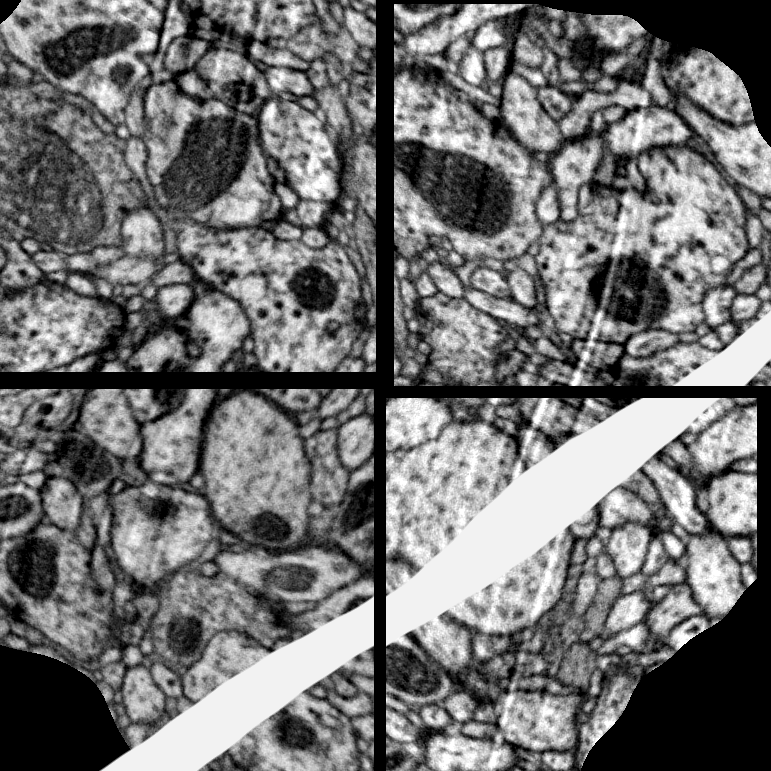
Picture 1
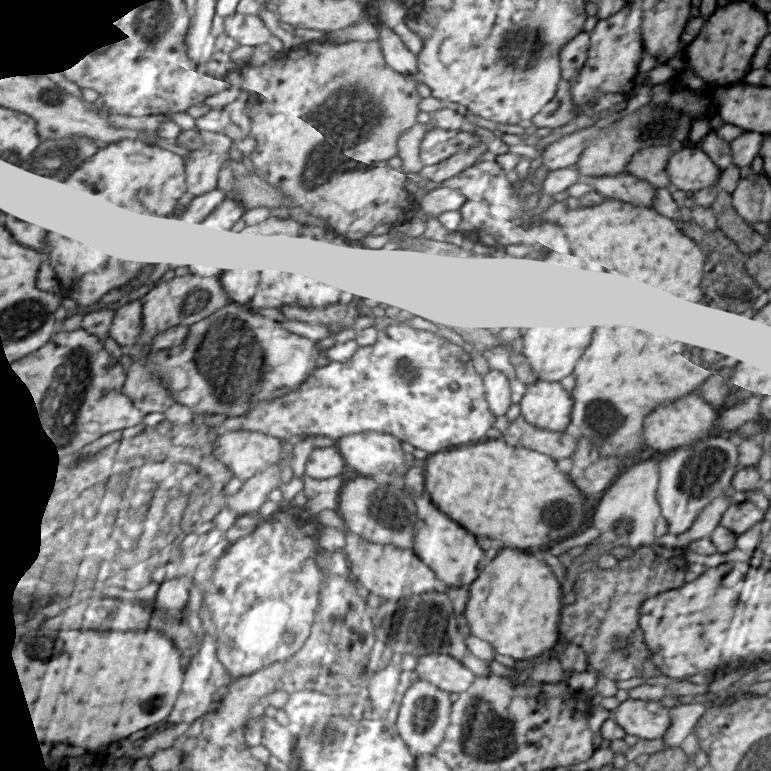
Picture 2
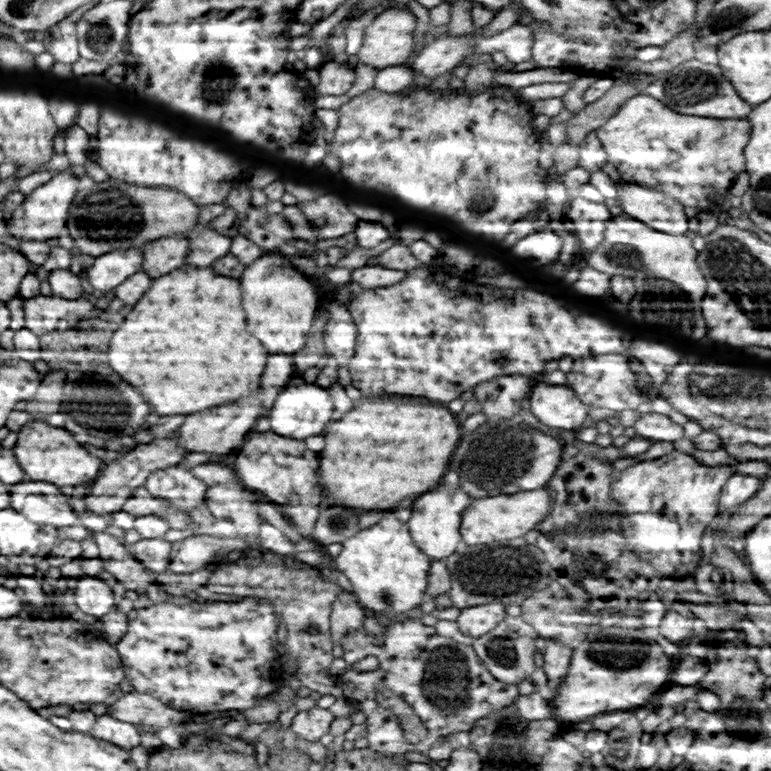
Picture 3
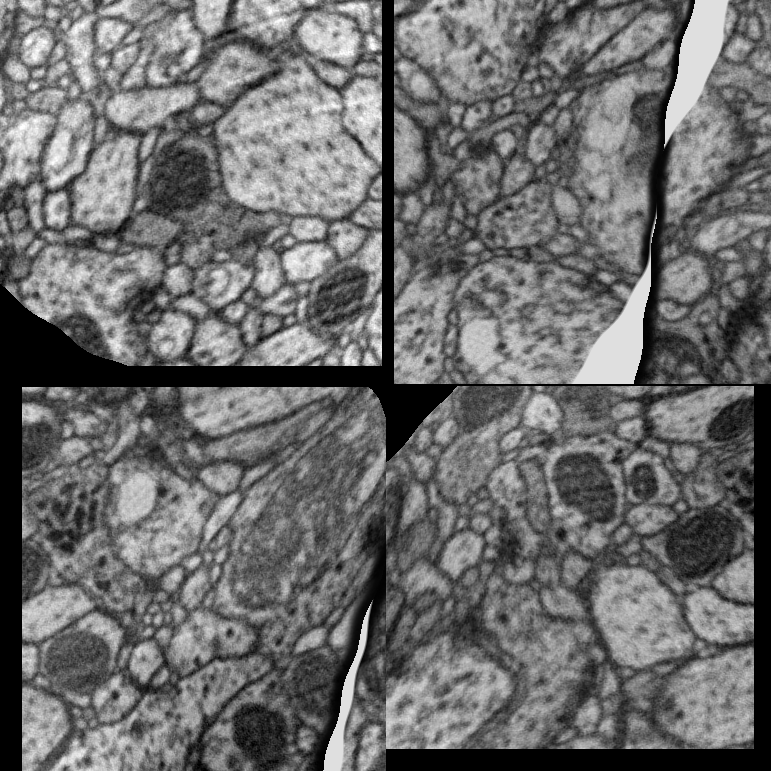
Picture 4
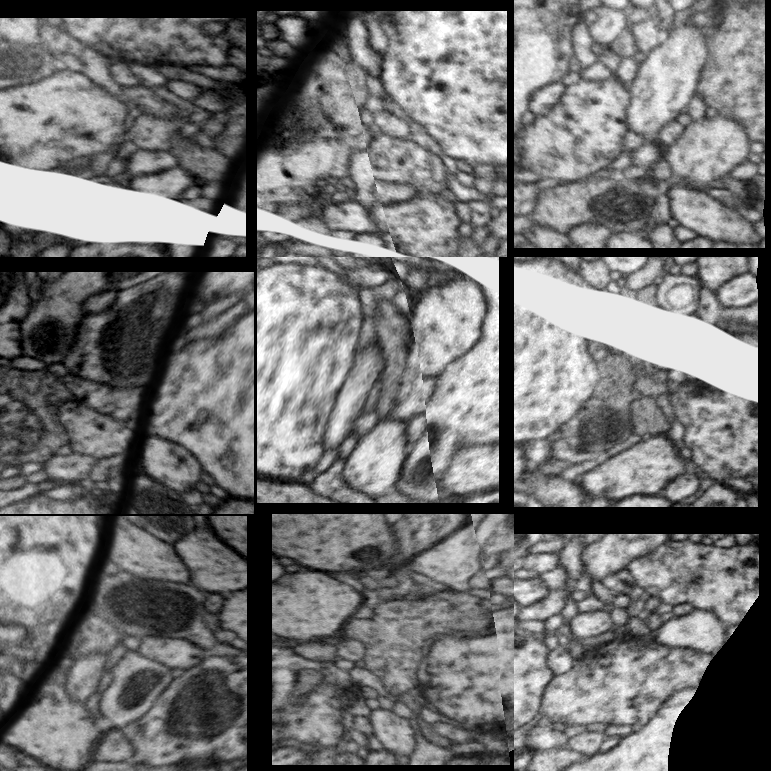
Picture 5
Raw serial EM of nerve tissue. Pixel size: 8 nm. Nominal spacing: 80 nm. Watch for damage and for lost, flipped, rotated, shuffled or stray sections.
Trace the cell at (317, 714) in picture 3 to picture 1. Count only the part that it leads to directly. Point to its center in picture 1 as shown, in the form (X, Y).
(144, 703)

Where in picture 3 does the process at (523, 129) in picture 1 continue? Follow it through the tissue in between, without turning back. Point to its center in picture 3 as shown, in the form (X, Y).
(389, 40)

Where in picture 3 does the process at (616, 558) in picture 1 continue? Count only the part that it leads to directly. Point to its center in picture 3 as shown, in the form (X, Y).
(111, 270)

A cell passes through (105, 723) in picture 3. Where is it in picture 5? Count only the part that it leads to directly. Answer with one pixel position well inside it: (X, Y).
(548, 764)

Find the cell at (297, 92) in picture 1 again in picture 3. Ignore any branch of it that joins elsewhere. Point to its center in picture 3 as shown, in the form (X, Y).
(588, 219)

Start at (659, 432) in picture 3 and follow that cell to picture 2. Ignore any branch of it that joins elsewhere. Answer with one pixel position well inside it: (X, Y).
(254, 493)

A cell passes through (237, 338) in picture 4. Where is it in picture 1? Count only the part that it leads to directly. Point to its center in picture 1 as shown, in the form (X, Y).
(675, 606)

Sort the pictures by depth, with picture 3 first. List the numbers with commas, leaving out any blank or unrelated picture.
3, 4, 5, 2, 1

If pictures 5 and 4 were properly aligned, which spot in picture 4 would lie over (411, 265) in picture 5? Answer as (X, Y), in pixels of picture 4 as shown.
(441, 143)

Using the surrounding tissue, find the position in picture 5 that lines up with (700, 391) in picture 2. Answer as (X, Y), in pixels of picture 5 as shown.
(532, 450)

